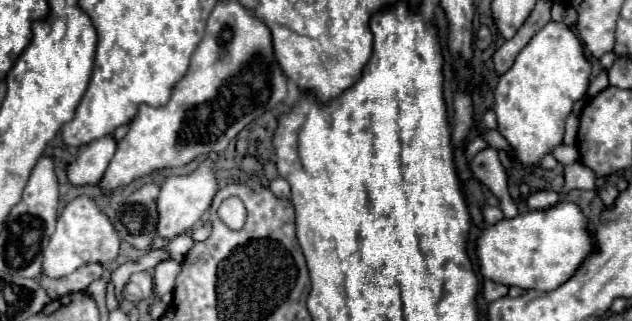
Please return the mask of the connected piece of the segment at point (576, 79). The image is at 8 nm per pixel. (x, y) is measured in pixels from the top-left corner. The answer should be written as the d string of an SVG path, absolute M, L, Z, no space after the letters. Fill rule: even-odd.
M548 22L516 56L514 66L498 78L494 88L498 132L512 146L512 158L524 168L540 166L540 160L562 144L564 120L574 102L586 96L590 70L576 34L566 24Z

